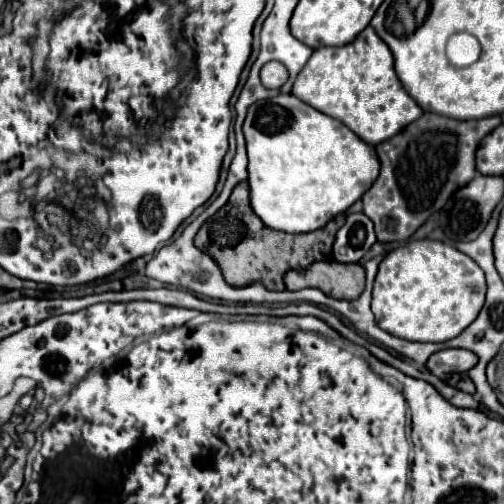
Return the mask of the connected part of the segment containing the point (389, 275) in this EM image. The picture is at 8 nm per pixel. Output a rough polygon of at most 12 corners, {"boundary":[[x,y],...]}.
{"boundary":[[443,241],[379,263],[371,309],[441,343],[477,319],[485,273]]}

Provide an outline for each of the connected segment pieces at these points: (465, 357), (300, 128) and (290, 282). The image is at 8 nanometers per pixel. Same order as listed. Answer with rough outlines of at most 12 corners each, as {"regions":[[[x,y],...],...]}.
{"regions":[[[443,349],[429,357],[435,375],[463,373],[479,357],[467,349]],[[295,95],[243,123],[253,211],[307,233],[379,175],[375,147]],[[315,261],[289,271],[289,291],[317,287],[337,299],[365,289],[359,263]]]}

